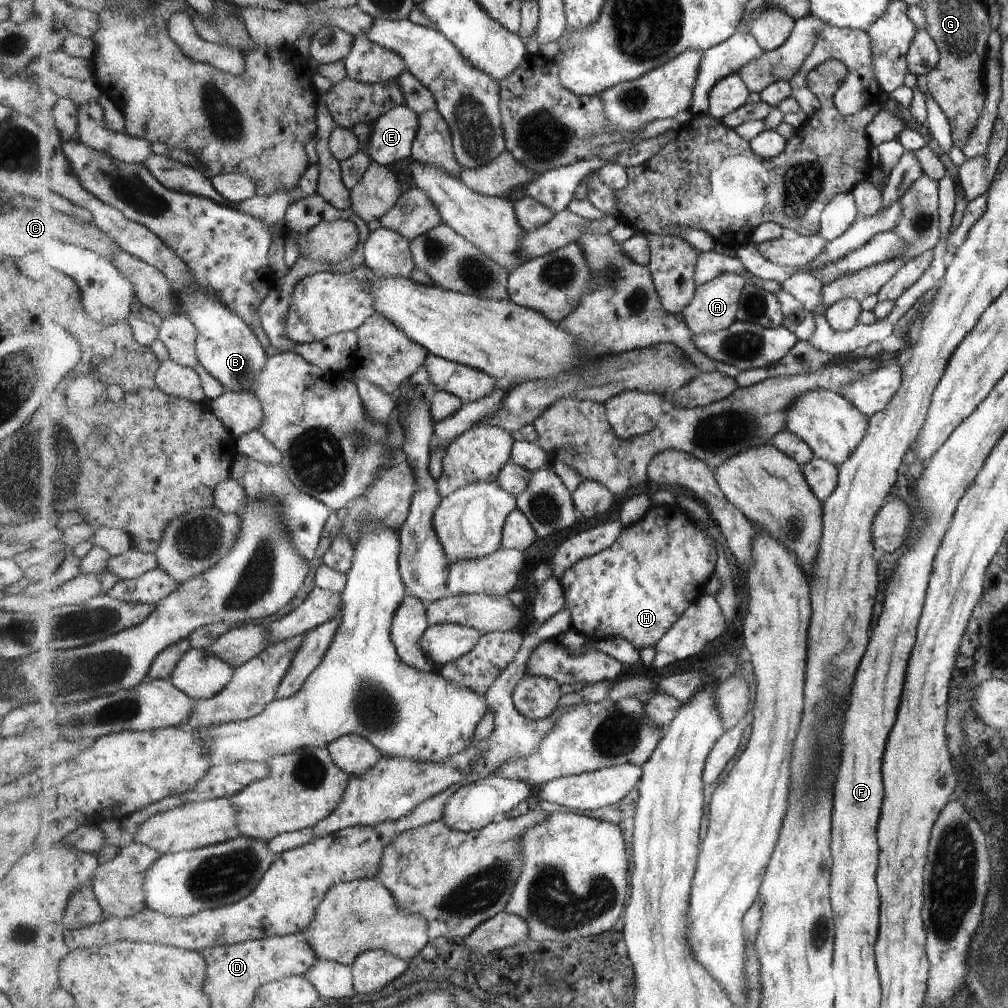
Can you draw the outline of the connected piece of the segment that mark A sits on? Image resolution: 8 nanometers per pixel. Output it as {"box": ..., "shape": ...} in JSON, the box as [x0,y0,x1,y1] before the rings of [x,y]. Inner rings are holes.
{"box":[682,273,747,334],"shape":[[[731,273],[698,287],[694,301],[682,312],[692,334],[725,330],[738,320],[738,306],[747,279]]]}

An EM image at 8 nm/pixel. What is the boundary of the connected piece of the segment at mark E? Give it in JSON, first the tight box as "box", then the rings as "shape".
{"box":[365,105,419,165],"shape":[[[395,105],[370,130],[365,150],[380,165],[410,159],[414,140],[418,136],[419,115],[411,107]]]}

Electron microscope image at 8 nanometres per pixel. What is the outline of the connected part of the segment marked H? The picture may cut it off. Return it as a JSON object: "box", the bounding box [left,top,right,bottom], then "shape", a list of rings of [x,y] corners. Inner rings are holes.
{"box":[561,505,717,649],"shape":[[[654,505],[646,512],[646,515],[631,528],[625,528],[623,534],[619,536],[619,540],[615,542],[613,548],[592,556],[591,558],[585,558],[578,562],[571,570],[567,571],[564,579],[561,581],[565,592],[566,602],[565,607],[569,608],[572,614],[574,622],[574,629],[585,636],[586,639],[595,639],[598,641],[604,641],[610,637],[623,637],[633,644],[636,649],[653,647],[656,648],[657,643],[675,626],[675,623],[685,614],[689,604],[693,604],[701,594],[703,594],[703,588],[705,584],[709,582],[709,578],[715,575],[715,566],[717,566],[717,548],[713,537],[701,530],[694,519],[686,515],[677,505]],[[641,526],[645,526],[649,530],[649,534],[641,534]]]}

